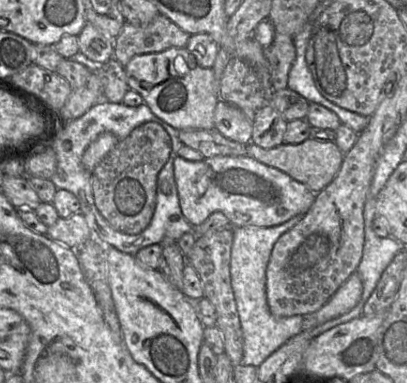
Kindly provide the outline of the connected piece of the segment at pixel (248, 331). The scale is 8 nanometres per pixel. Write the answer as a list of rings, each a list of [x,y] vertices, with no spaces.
[[[296,215],[276,226],[242,226],[234,229],[230,258],[230,277],[243,333],[242,365],[258,367],[274,351],[303,330],[305,316],[274,316],[269,309],[266,296],[266,268],[273,246],[279,237],[292,229],[302,217],[303,215]]]

